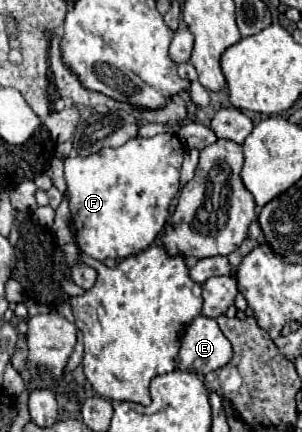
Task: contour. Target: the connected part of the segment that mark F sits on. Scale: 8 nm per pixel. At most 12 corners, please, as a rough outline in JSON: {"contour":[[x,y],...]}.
{"contour":[[175,134],[65,160],[77,246],[123,260],[163,230]]}

